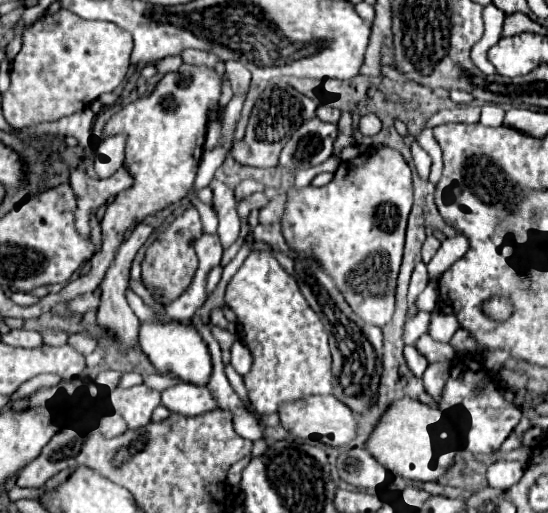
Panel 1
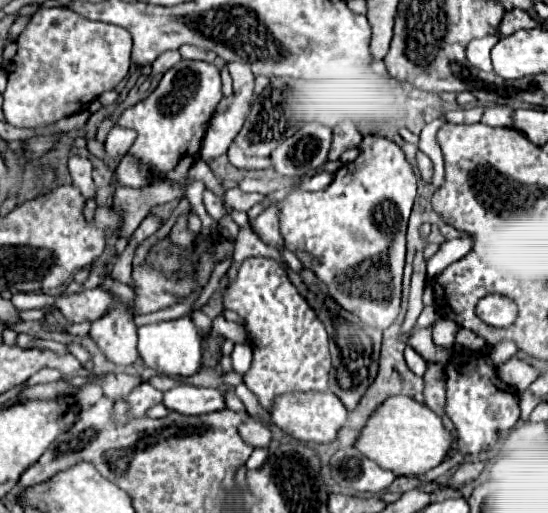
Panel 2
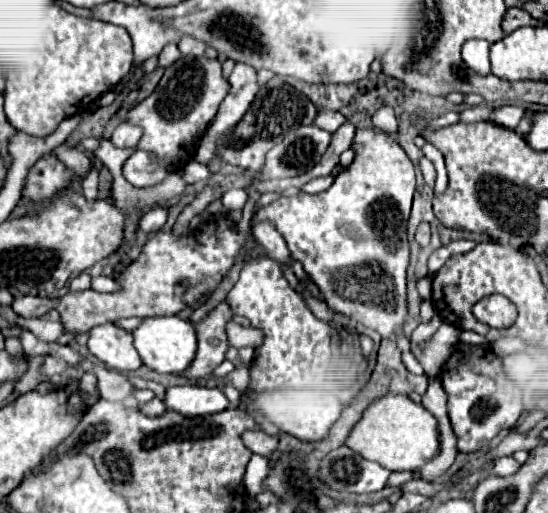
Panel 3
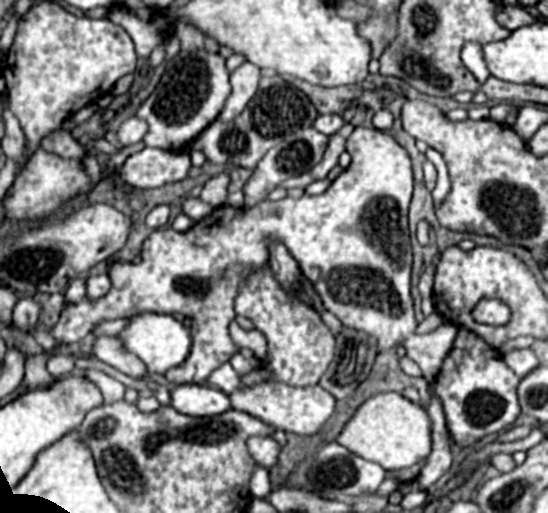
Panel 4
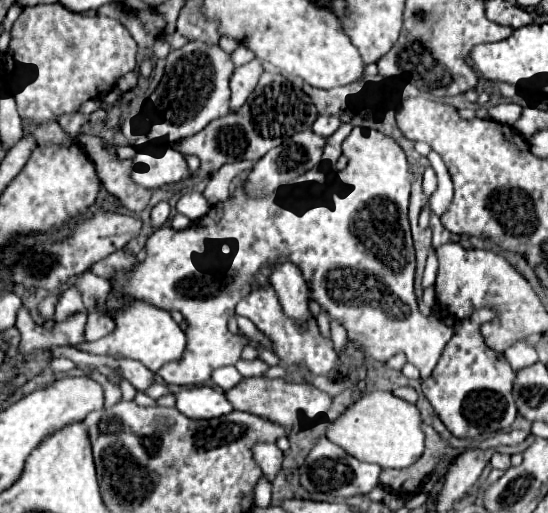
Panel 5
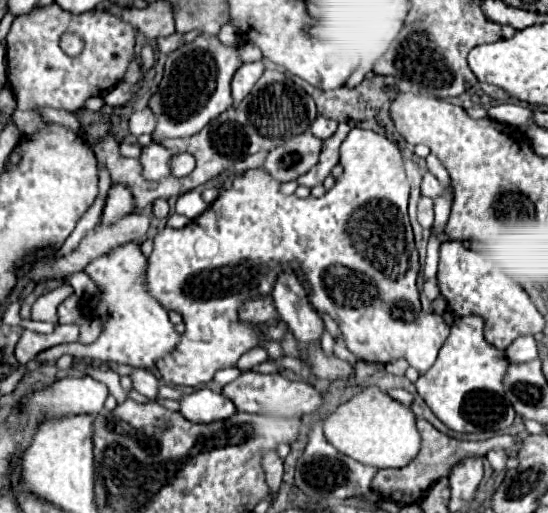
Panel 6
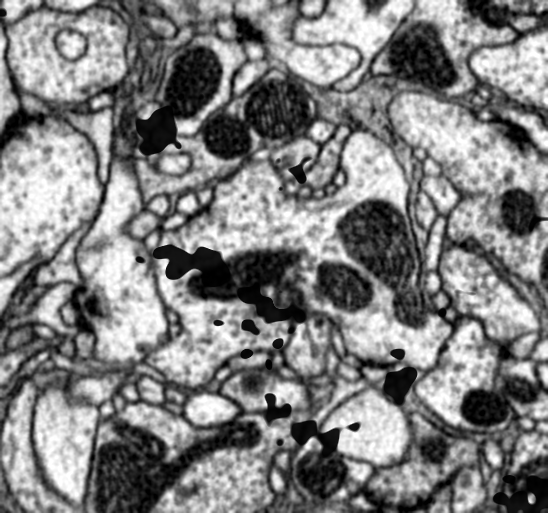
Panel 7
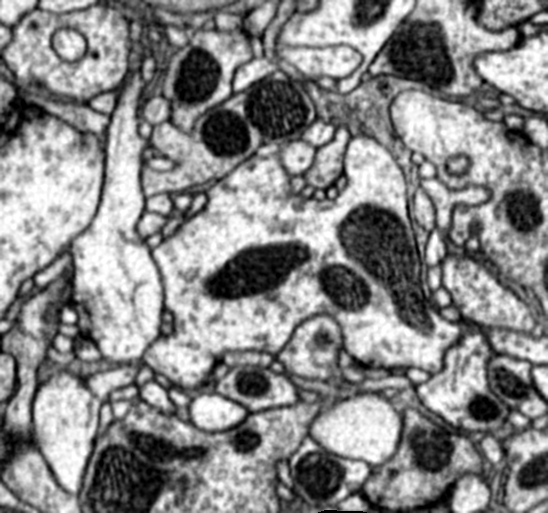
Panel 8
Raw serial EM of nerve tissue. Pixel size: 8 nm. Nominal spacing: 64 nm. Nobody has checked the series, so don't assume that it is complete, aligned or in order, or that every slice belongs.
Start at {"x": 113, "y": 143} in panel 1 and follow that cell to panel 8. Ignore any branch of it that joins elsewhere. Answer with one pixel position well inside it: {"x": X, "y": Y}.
{"x": 157, "y": 110}

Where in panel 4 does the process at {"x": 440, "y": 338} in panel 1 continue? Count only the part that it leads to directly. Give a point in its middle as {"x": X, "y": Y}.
{"x": 357, "y": 233}

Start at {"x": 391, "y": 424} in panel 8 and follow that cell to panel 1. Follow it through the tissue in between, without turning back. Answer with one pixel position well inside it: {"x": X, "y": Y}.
{"x": 413, "y": 439}

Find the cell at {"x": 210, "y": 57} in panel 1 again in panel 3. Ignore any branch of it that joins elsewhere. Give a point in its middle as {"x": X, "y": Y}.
{"x": 189, "y": 47}

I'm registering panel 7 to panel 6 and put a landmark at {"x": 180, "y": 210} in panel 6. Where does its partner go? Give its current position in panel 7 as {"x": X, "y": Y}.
{"x": 180, "y": 210}

